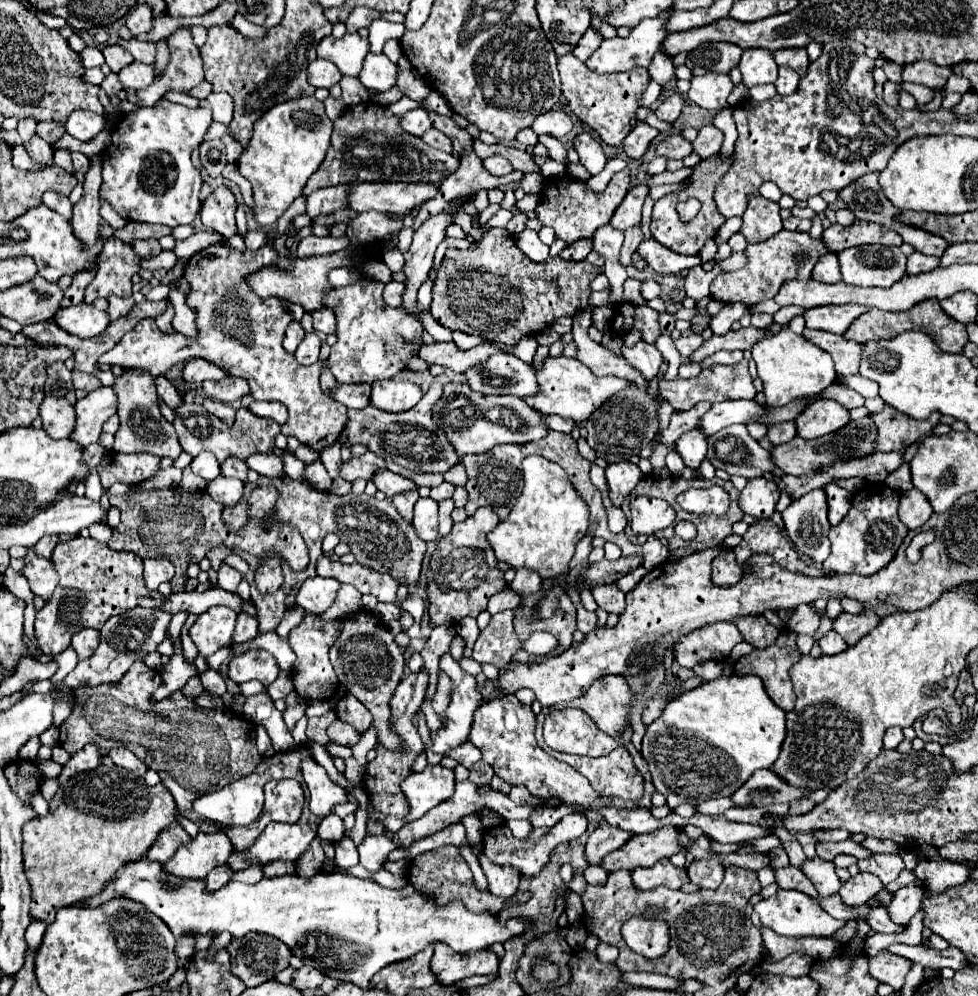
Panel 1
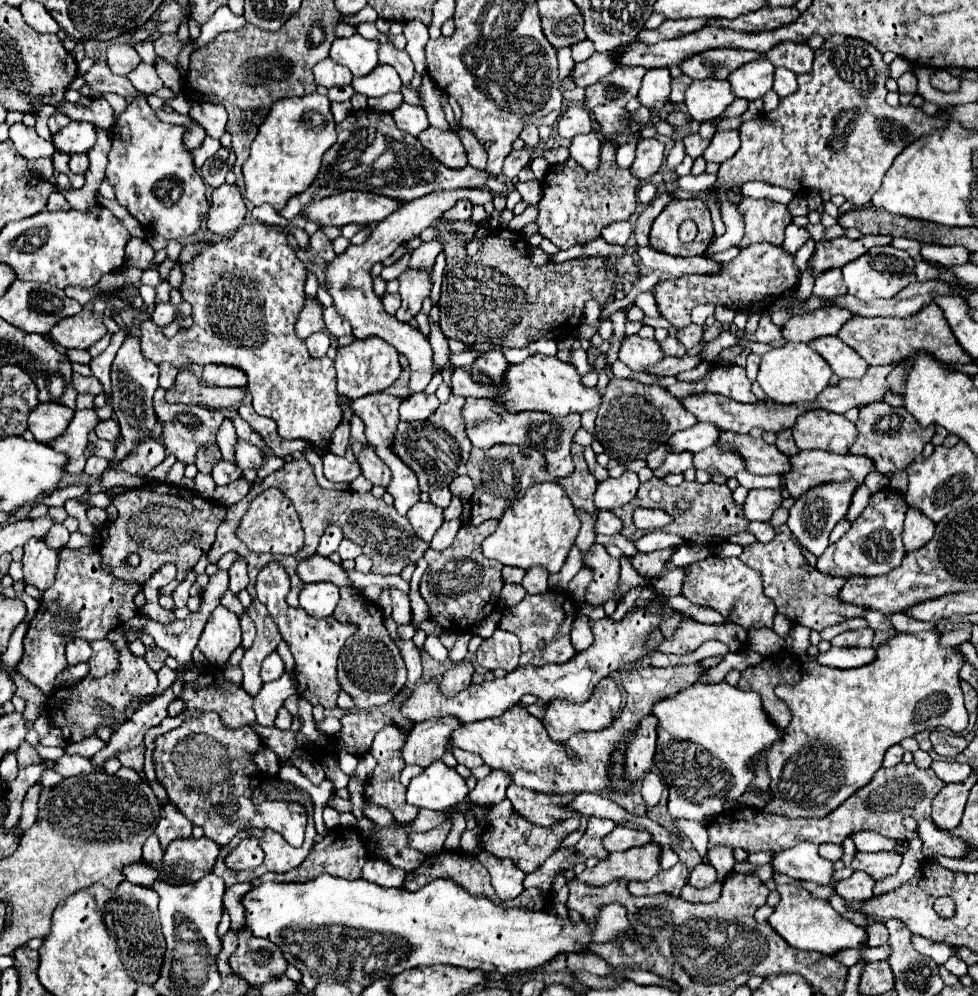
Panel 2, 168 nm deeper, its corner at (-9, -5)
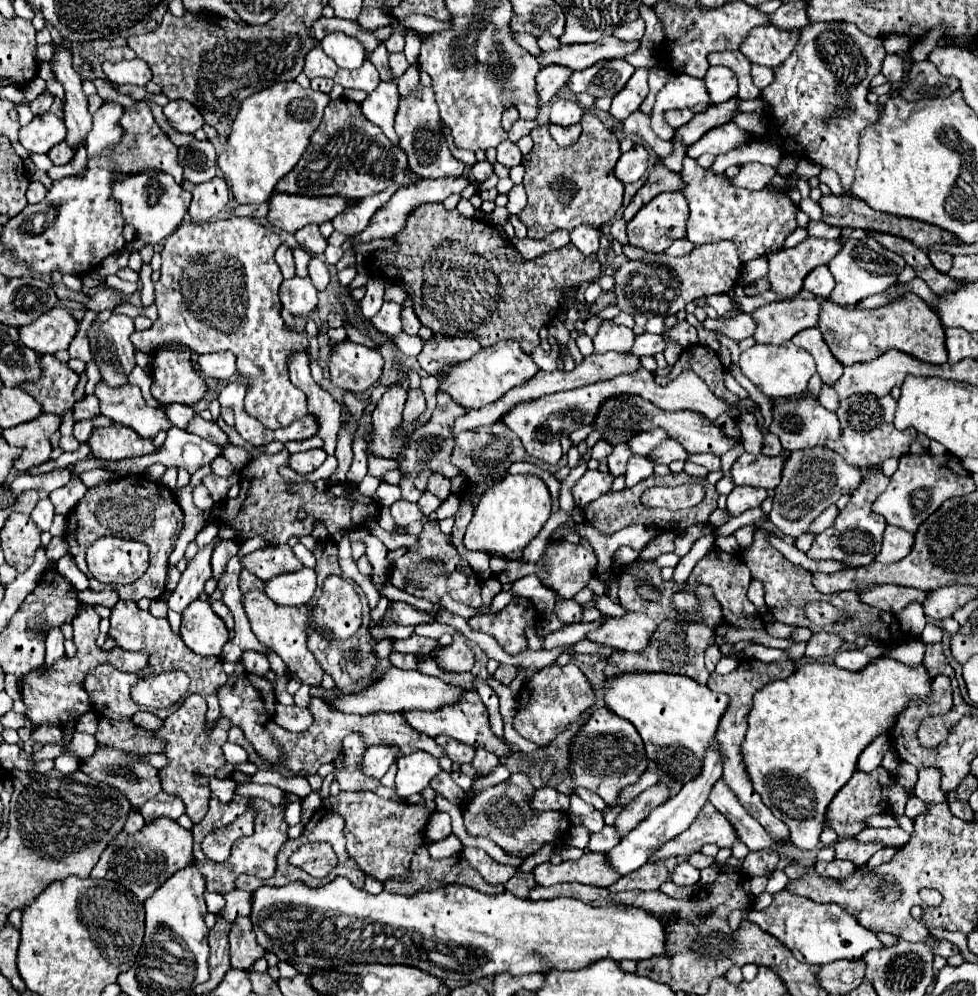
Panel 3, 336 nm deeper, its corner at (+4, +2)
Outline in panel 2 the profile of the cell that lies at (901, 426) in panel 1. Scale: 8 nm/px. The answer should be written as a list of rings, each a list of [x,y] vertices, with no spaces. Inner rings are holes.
[[[873,402],[863,406],[859,410],[859,418],[855,424],[857,424],[859,436],[849,452],[871,458],[873,468],[879,474],[891,474],[895,470],[907,468],[921,454],[923,446],[935,434],[935,426],[919,428],[919,424],[915,424],[915,418],[905,408],[895,408],[885,402]]]

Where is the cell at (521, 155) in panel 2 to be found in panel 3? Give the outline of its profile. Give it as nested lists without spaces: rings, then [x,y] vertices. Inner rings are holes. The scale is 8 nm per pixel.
[[[508,139],[502,141],[502,143],[496,147],[496,151],[498,151],[498,163],[502,163],[502,165],[506,165],[506,167],[514,167],[514,165],[522,163],[522,153],[520,153],[518,145],[512,143],[512,141],[508,141]]]

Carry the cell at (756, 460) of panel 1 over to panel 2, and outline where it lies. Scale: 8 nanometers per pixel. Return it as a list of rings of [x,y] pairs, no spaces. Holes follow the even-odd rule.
[[[715,446],[693,454],[693,466],[697,470],[707,470],[709,474],[723,474],[727,478],[745,470],[743,460],[739,460],[735,452],[719,452],[719,448]]]

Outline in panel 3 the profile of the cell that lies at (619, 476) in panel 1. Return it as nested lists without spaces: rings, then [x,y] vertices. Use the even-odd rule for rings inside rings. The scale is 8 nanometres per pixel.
[[[588,469],[572,489],[576,507],[584,509],[596,497],[602,497],[604,493],[608,493],[612,487],[612,481],[614,481],[614,477],[608,471],[604,473],[604,471],[590,471]]]

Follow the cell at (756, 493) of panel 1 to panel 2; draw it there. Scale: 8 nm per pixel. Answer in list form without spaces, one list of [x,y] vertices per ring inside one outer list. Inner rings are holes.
[[[779,488],[775,490],[749,490],[747,500],[743,504],[743,512],[747,520],[759,520],[759,522],[769,522],[773,512],[781,506],[781,492]]]

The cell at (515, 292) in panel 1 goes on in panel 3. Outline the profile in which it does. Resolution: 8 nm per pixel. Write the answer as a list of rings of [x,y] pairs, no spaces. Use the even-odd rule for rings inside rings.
[[[440,203],[420,205],[408,217],[406,229],[402,229],[394,239],[394,247],[380,249],[374,255],[378,259],[378,275],[388,275],[394,279],[402,277],[410,285],[410,297],[422,325],[446,337],[474,337],[482,347],[490,347],[502,339],[516,339],[526,353],[532,353],[540,345],[538,331],[550,325],[562,307],[562,289],[592,283],[602,273],[596,253],[586,257],[570,243],[532,261],[520,259],[518,251],[506,237],[500,235],[496,225],[486,219],[466,219],[456,209],[446,211]]]

